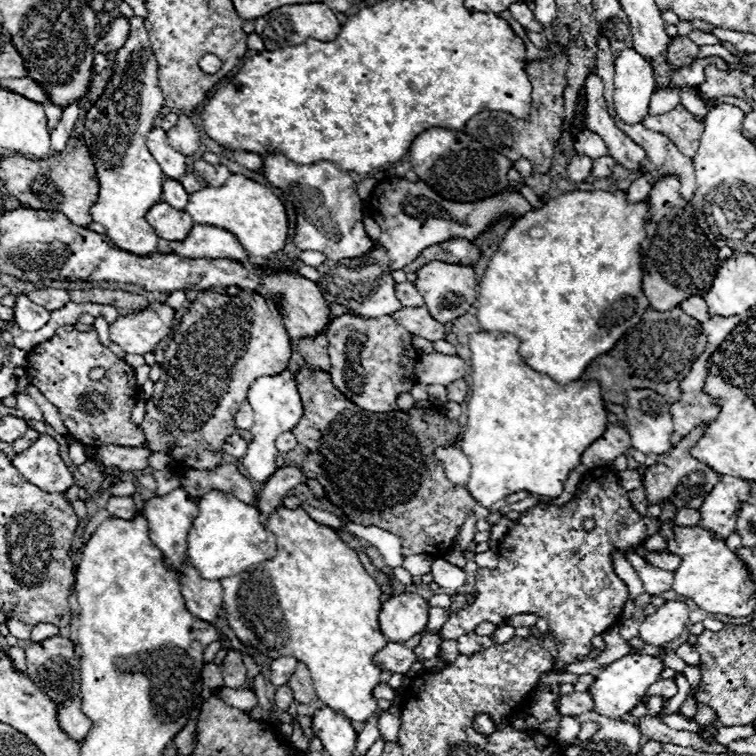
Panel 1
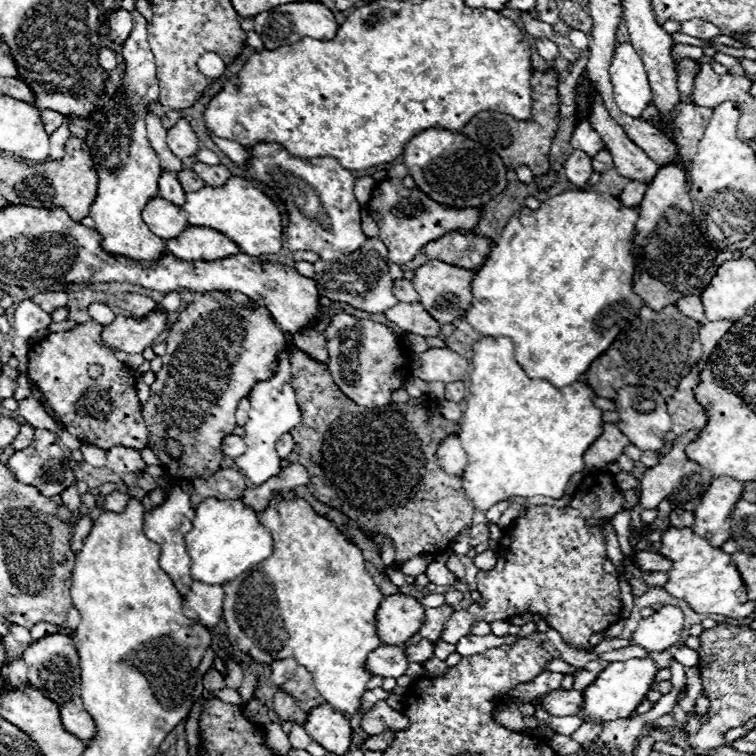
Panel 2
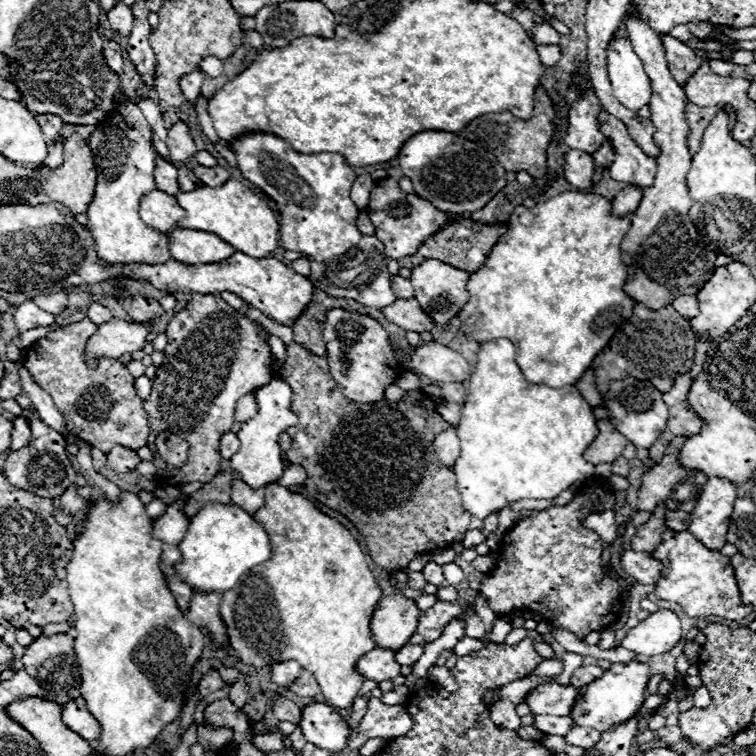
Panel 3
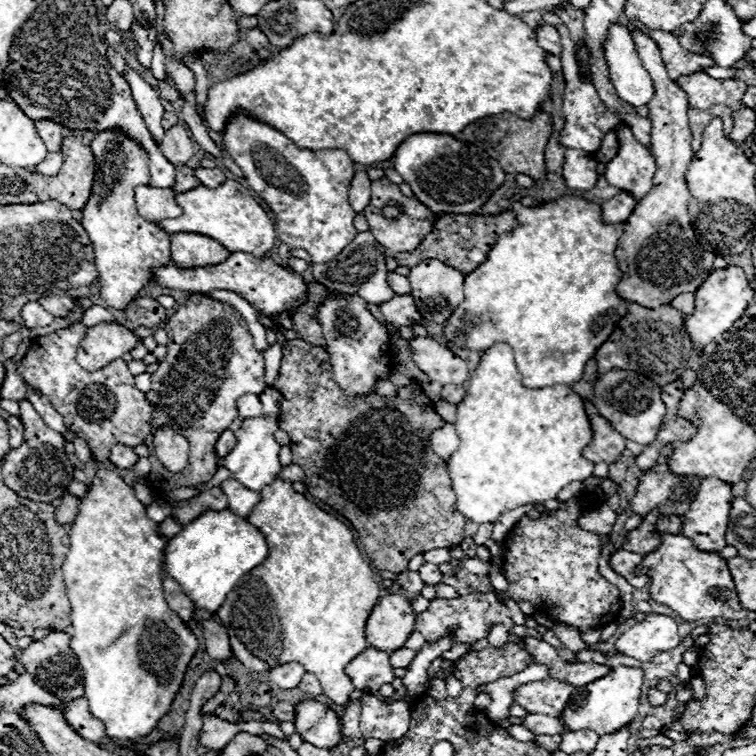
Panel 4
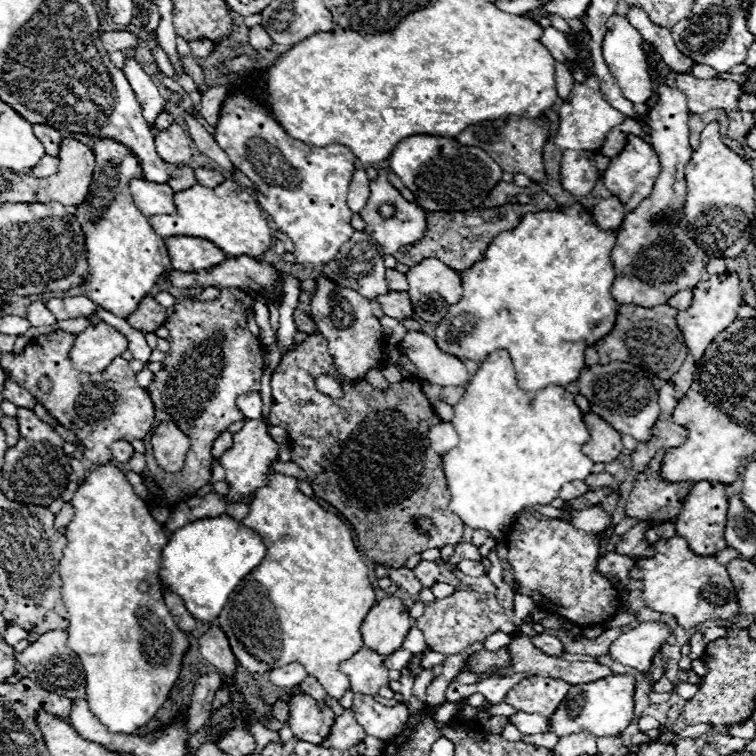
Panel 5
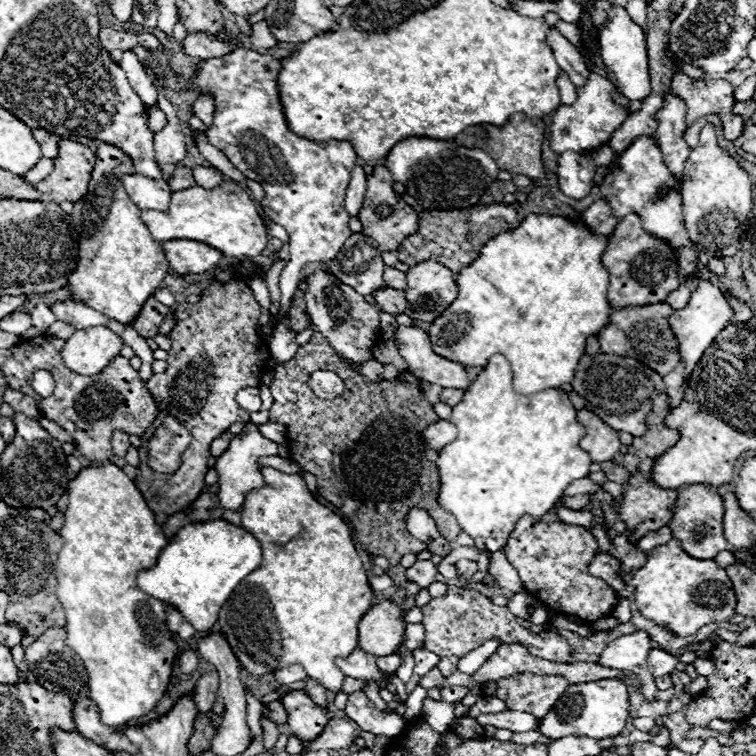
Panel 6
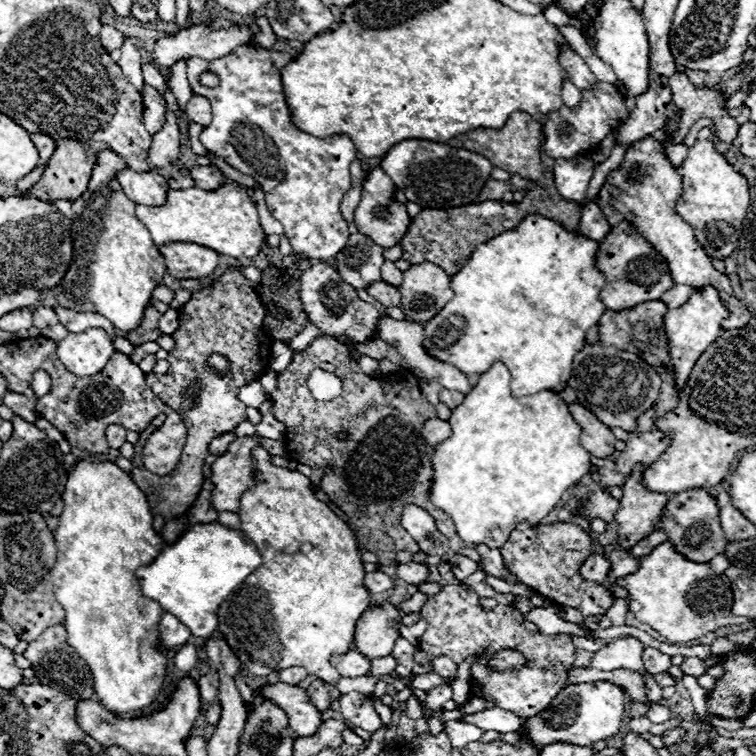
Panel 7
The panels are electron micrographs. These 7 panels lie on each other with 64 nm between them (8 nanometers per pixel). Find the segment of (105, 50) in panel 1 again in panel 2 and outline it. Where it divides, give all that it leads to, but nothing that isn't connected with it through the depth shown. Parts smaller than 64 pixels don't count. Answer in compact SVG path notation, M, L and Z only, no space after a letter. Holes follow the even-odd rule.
M116 10L110 14L108 18L108 38L116 44L124 44L124 40L130 36L130 30L132 30L132 14L126 12L126 10Z

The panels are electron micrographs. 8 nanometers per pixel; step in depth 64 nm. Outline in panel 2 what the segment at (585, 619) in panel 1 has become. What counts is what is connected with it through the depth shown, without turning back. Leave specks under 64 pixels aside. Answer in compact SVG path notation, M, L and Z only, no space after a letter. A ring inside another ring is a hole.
M592 470L588 472L582 482L578 484L572 500L564 508L554 506L532 506L524 512L522 518L516 518L504 532L502 540L496 546L498 564L494 570L480 570L476 576L476 590L480 592L484 606L470 604L466 608L456 610L448 624L444 624L444 632L440 636L442 642L456 644L462 636L470 634L472 624L476 622L496 622L506 620L516 614L540 614L550 628L560 632L564 642L574 650L590 648L590 636L594 632L604 632L612 624L620 620L622 610L622 596L620 596L620 582L616 576L608 574L604 570L604 558L606 558L606 538L602 534L602 526L586 526L588 518L604 520L614 518L614 514L624 510L624 494L616 486L614 476L606 470Z

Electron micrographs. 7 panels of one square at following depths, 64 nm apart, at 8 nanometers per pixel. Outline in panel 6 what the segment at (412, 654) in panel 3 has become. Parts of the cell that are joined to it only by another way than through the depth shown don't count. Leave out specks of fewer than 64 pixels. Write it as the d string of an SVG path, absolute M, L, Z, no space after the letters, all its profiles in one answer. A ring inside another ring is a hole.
M390 654L390 656L380 656L378 660L376 660L376 664L378 664L378 668L382 670L382 672L396 672L398 670L398 666L402 664L402 656L400 654Z

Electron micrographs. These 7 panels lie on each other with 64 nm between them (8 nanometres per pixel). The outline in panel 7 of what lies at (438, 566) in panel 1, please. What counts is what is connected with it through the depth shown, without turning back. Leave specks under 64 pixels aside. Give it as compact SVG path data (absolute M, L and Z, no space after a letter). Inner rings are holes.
M410 562L410 564L398 564L398 576L408 582L408 584L424 584L426 578L430 574L428 564L418 564L418 562Z

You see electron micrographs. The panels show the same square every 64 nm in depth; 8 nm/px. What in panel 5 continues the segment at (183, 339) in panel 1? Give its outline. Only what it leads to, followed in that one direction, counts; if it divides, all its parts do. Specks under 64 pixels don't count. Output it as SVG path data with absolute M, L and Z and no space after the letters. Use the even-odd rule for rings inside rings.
M224 288L220 290L218 300L204 300L204 302L194 302L194 300L182 300L174 308L174 314L166 320L166 328L170 330L168 342L170 342L170 352L164 358L164 366L160 372L154 374L152 384L146 388L148 394L152 396L154 408L156 408L156 422L160 424L164 420L174 420L174 424L190 436L190 450L186 454L186 464L182 472L168 474L160 466L156 466L156 460L152 452L146 452L146 472L142 474L144 484L150 492L150 502L156 506L174 506L184 498L184 492L194 492L200 490L202 486L208 484L212 478L212 442L228 430L230 424L244 420L242 412L236 406L236 398L244 392L260 392L260 378L264 372L264 356L262 348L256 344L256 338L250 334L248 324L246 324L246 308L254 304L244 292Z

